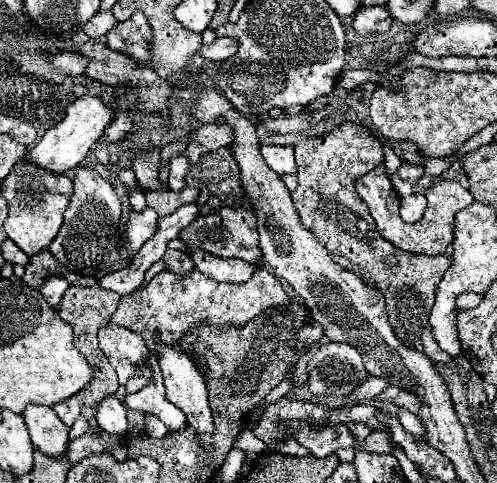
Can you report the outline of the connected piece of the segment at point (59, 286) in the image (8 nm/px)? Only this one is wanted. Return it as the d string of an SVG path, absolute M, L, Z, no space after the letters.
M51 275L49 279L45 279L45 283L43 283L43 287L41 287L41 295L43 295L43 297L47 299L47 303L57 311L67 287L69 287L69 283L67 283L65 279Z

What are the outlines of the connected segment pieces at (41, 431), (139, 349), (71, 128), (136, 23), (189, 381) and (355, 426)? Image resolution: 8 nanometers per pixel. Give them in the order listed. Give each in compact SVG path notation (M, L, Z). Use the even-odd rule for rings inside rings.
M31 405L25 409L23 419L29 427L33 445L51 459L65 455L69 449L69 427L57 419L57 413L51 407Z
M105 323L97 335L99 349L105 353L119 375L119 385L125 385L149 359L149 349L143 337L115 323Z
M83 95L67 105L65 119L43 135L43 139L29 151L29 159L55 173L65 173L69 169L75 169L87 155L89 147L103 135L107 123L111 123L113 117L115 117L115 109L109 103L105 103L101 97Z
M139 11L133 13L127 21L119 21L107 33L107 45L119 53L133 57L135 61L149 65L149 43L151 31L149 23L145 23L145 15Z
M161 347L159 367L163 371L163 379L165 379L165 387L167 387L167 399L185 413L189 425L197 431L201 441L205 445L209 445L211 433L213 433L213 417L211 417L211 411L209 411L209 403L207 403L205 379L199 375L199 371L191 363L191 359L187 355L181 355L175 347Z
M347 423L347 429L349 429L349 433L351 433L357 441L365 439L365 437L371 433L371 427L365 425L365 423Z

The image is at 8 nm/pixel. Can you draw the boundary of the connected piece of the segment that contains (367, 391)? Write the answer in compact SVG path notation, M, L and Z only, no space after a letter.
M371 377L371 379L367 379L365 381L365 385L361 387L361 391L359 391L359 397L361 399L367 399L367 397L375 397L375 395L379 395L385 387L389 387L391 383L387 381L387 379L381 379L381 377Z

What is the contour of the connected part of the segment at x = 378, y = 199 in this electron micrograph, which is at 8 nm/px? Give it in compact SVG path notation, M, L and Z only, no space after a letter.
M379 165L373 171L359 177L355 181L355 189L357 189L359 197L369 205L369 213L375 219L377 231L381 233L381 237L385 237L389 243L393 243L395 247L399 247L403 251L423 253L423 255L441 255L447 251L449 243L453 241L455 213L473 203L473 197L465 187L461 187L455 181L441 181L429 189L429 205L425 209L423 219L415 225L407 225L399 217L399 197L387 179L385 165Z

